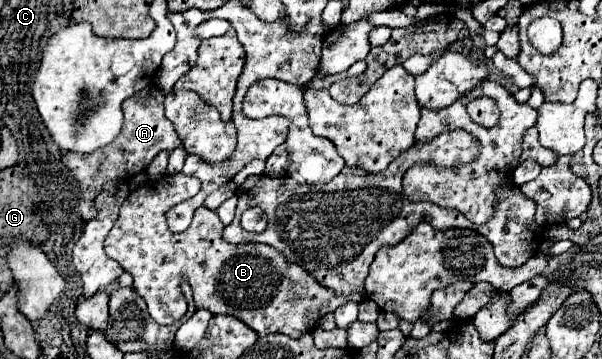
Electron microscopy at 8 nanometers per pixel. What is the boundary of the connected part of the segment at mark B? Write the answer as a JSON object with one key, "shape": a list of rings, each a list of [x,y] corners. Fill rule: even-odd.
{"shape":[[[181,172],[179,174],[167,174],[157,182],[141,184],[123,202],[119,218],[115,220],[115,226],[111,228],[111,232],[105,240],[107,256],[117,260],[121,264],[121,268],[133,276],[133,280],[135,280],[133,288],[147,302],[149,314],[155,322],[175,324],[177,320],[181,320],[185,316],[187,302],[185,302],[185,298],[181,294],[181,288],[179,288],[183,278],[187,278],[191,288],[193,288],[197,308],[205,308],[213,314],[231,314],[231,316],[243,320],[259,336],[279,332],[279,334],[287,334],[291,338],[299,338],[305,332],[315,330],[317,320],[321,316],[333,312],[337,306],[343,306],[349,300],[351,302],[363,302],[365,300],[365,294],[351,294],[351,296],[339,296],[337,298],[333,290],[327,290],[325,286],[321,286],[307,270],[303,270],[297,264],[291,264],[273,246],[267,246],[267,244],[227,244],[225,240],[221,240],[219,216],[205,206],[197,208],[195,218],[191,222],[191,228],[187,228],[185,232],[173,234],[167,228],[167,218],[165,218],[167,210],[171,210],[179,202],[185,202],[187,198],[195,196],[199,192],[199,188],[201,188],[201,182],[197,178],[185,176]]]}

